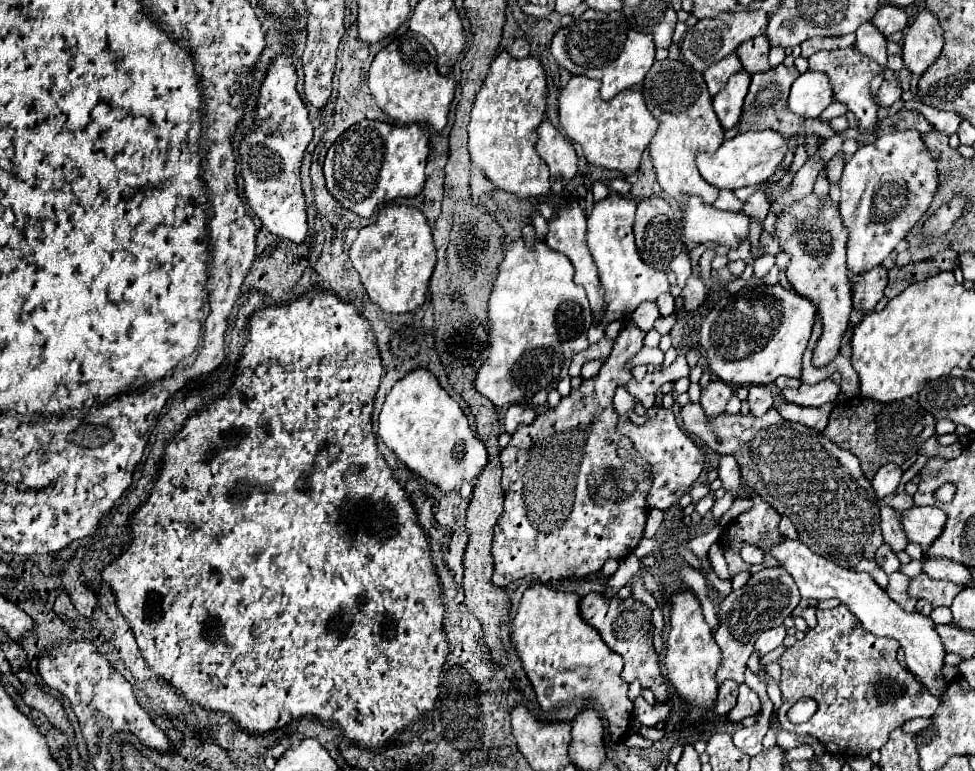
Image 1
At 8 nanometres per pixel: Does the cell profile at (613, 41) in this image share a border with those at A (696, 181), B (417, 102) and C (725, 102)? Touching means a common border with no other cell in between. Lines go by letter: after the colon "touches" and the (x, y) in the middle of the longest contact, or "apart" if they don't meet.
A: touches (648, 71)
B: apart
C: apart

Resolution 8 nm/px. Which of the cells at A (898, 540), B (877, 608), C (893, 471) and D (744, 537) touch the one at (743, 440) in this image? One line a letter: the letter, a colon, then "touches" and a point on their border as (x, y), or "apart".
A: touches (880, 519)
B: touches (823, 556)
C: touches (874, 491)
D: touches (766, 502)

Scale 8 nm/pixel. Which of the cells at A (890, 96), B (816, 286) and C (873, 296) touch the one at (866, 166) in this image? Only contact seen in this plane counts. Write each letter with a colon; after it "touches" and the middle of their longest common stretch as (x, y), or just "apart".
A: apart
B: touches (846, 241)
C: touches (866, 272)

